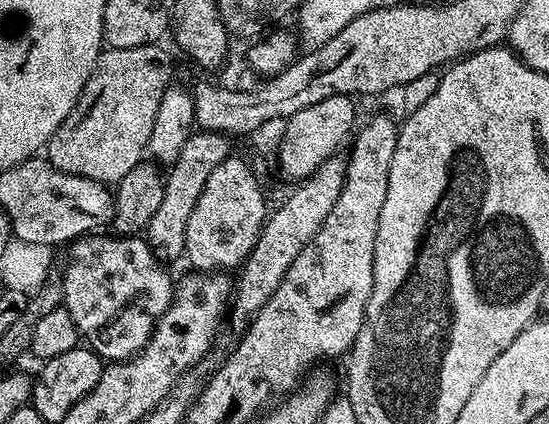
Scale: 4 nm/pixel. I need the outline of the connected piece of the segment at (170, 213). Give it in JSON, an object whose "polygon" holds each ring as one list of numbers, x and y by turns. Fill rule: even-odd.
{"polygon":[[212,129,200,131,190,135,187,145,183,145,179,157,165,175,163,202,159,204,159,209,155,209,155,217,151,217,147,228,149,246,165,261,177,258,180,260,184,256,187,221,191,221,195,201,199,201,199,193,203,193,203,185,207,185,207,177,211,177,212,171,231,155,230,136,221,135]]}

